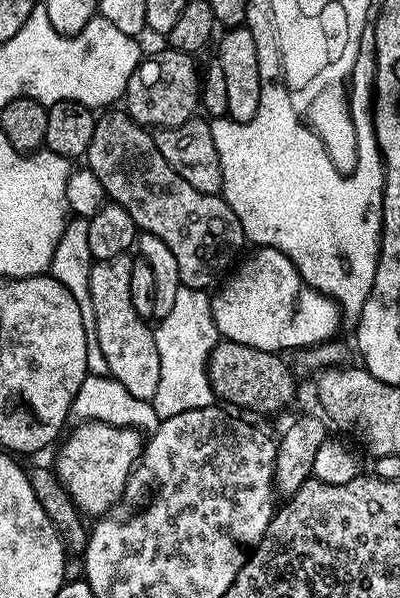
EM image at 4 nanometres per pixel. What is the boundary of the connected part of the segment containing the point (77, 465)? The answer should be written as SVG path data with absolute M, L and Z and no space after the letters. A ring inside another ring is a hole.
M84 421L75 426L79 427L72 426L58 444L60 447L55 455L53 470L84 516L103 517L122 497L123 490L127 487L127 479L129 483L143 454L145 439L133 427Z

